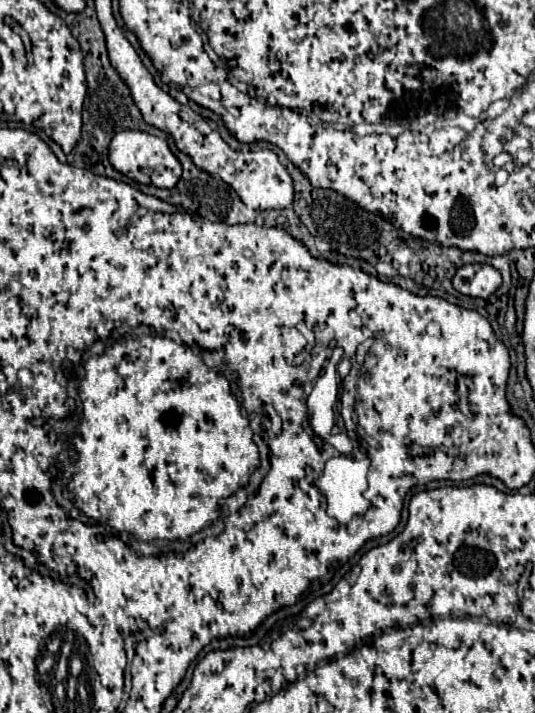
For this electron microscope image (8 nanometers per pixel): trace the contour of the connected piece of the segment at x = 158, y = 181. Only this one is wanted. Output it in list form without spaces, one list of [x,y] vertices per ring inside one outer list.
[[[121,131],[117,133],[109,143],[109,163],[115,167],[115,171],[127,175],[129,179],[143,183],[143,185],[155,185],[161,189],[171,189],[181,177],[181,163],[177,157],[169,151],[167,143],[155,135],[143,133],[143,131]]]

